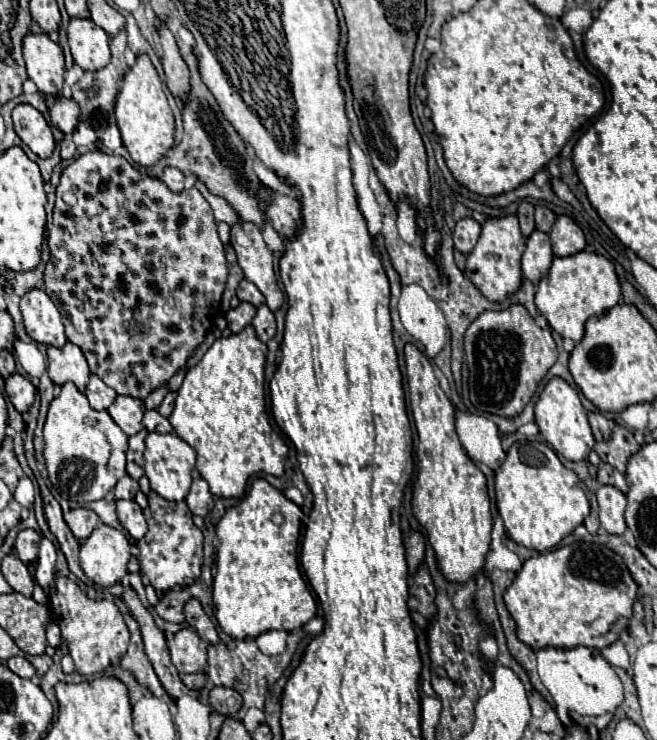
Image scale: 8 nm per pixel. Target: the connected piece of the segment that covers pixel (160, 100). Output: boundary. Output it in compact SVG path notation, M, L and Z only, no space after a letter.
M139 55L135 65L125 73L121 91L117 93L115 117L123 145L137 165L155 165L171 149L175 133L173 113L163 93L163 83L157 75L157 69L147 55Z

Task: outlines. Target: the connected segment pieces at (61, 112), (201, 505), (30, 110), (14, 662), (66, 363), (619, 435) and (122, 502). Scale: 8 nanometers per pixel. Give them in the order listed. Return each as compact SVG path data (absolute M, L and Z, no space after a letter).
M57 95L51 105L51 123L61 129L65 135L73 133L79 121L79 105L75 99L67 99L63 95Z
M193 471L193 485L191 485L189 495L187 495L185 501L187 501L189 509L191 509L191 513L201 515L201 517L205 517L211 511L213 503L215 503L215 497L209 491L207 481L197 471Z
M19 103L13 109L13 125L15 133L23 139L23 143L29 145L29 149L39 155L41 159L47 159L55 149L55 139L49 123L45 117L29 103Z
M11 657L7 661L7 667L13 673L17 673L19 677L23 677L23 679L33 679L35 677L35 669L33 669L33 665L25 657Z
M69 341L65 343L65 347L49 345L47 357L49 357L47 373L53 383L63 385L65 381L73 381L79 387L79 391L85 391L91 371L87 367L83 351L77 345L73 345Z
M615 425L613 427L613 433L611 433L611 439L595 441L595 447L593 447L593 451L601 457L603 463L613 465L621 473L625 473L627 459L637 449L639 449L639 445L637 445L633 433L627 427L623 427L623 425Z
M119 499L117 515L119 515L121 525L129 531L133 539L141 539L147 533L147 521L143 517L143 511L133 499Z

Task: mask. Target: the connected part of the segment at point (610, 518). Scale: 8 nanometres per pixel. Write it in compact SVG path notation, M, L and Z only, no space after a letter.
M601 485L597 489L597 501L599 501L599 519L601 527L607 533L623 535L625 531L625 493L619 491L613 485Z

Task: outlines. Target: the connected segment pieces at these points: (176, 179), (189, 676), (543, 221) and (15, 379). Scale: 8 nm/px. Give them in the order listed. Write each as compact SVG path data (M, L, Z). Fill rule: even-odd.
M165 167L161 179L175 193L179 193L183 189L183 173L179 169L175 169L175 167Z
M183 673L181 679L189 689L201 689L205 685L205 681L207 681L205 673Z
M537 205L535 207L535 223L537 223L537 229L539 231L549 233L553 221L555 221L555 213L549 207L543 207L543 205Z
M11 373L5 379L5 391L11 399L11 403L15 405L17 411L27 411L33 405L35 399L35 387L29 379L25 379L19 373Z

